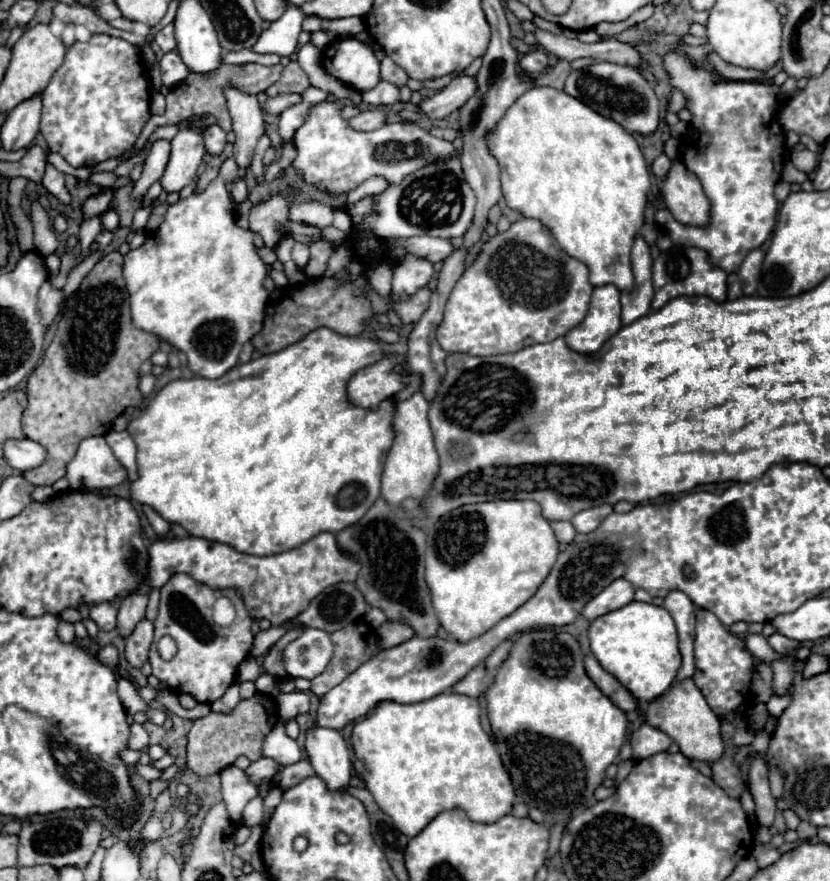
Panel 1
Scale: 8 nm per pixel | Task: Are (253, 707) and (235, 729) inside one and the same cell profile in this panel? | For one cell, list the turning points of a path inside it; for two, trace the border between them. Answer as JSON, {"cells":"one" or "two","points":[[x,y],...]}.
{"cells":"one","points":[[238,715]]}

